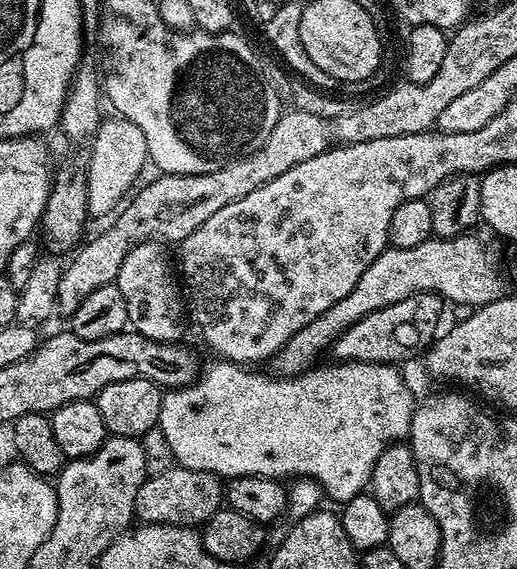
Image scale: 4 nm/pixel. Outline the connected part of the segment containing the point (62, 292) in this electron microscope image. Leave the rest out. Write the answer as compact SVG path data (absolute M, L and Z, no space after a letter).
M162 173L157 177L161 178L147 183L141 191L138 189L128 199L129 207L125 206L113 219L118 218L102 234L90 242L84 241L72 251L69 259L73 259L64 263L59 280L57 310L60 313L65 313L65 316L73 315L75 308L79 308L79 304L83 304L83 300L87 300L87 296L91 296L95 288L114 285L119 268L127 256L129 247L134 243L160 240L165 244L180 244L187 236L191 236L191 232L195 232L195 228L207 224L207 220L211 220L211 216L215 216L219 208L235 204L233 198L191 198L195 184L193 174Z

